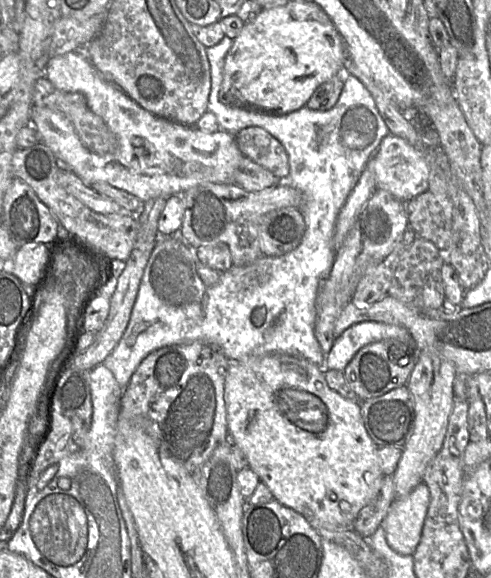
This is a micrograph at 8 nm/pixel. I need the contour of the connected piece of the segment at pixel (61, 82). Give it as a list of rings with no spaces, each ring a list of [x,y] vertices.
[[[68,52],[51,58],[45,76],[60,91],[80,93],[87,107],[107,126],[99,150],[87,150],[72,122],[61,112],[33,105],[31,123],[56,159],[85,184],[107,182],[144,202],[183,194],[201,183],[233,184],[233,174],[244,158],[234,135],[219,130],[206,133],[196,126],[167,120],[142,108],[122,89],[105,80],[90,61]]]

